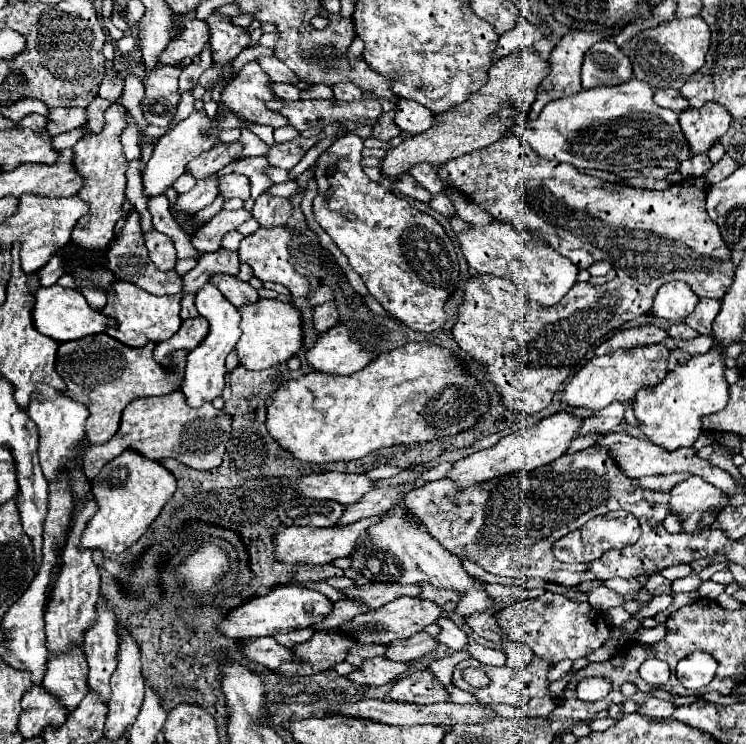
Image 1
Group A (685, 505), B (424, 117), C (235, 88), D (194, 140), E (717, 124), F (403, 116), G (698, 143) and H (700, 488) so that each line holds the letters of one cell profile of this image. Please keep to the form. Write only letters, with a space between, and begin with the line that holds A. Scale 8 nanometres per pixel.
A H
B F
C
D
E G

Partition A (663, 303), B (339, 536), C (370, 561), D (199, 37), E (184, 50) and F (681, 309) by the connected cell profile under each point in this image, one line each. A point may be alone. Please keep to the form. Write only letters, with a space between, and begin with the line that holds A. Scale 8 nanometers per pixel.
A F
B
C
D E

